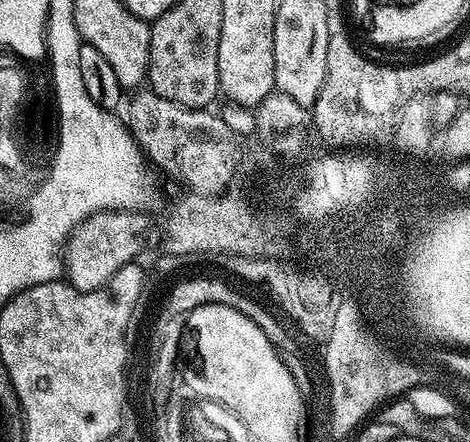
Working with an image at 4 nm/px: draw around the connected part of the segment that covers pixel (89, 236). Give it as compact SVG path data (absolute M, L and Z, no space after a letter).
M104 210L101 214L95 214L77 227L76 233L68 240L68 245L63 253L64 268L67 281L74 288L82 292L91 290L103 290L109 280L115 276L128 262L136 262L143 250L139 247L139 231L137 224L137 213L131 210Z

